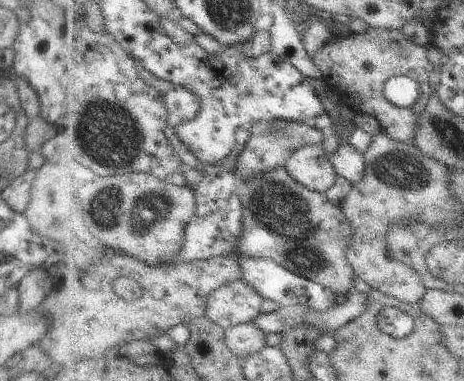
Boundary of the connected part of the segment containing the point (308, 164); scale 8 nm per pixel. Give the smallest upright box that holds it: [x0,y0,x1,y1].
[286,143,337,193]

